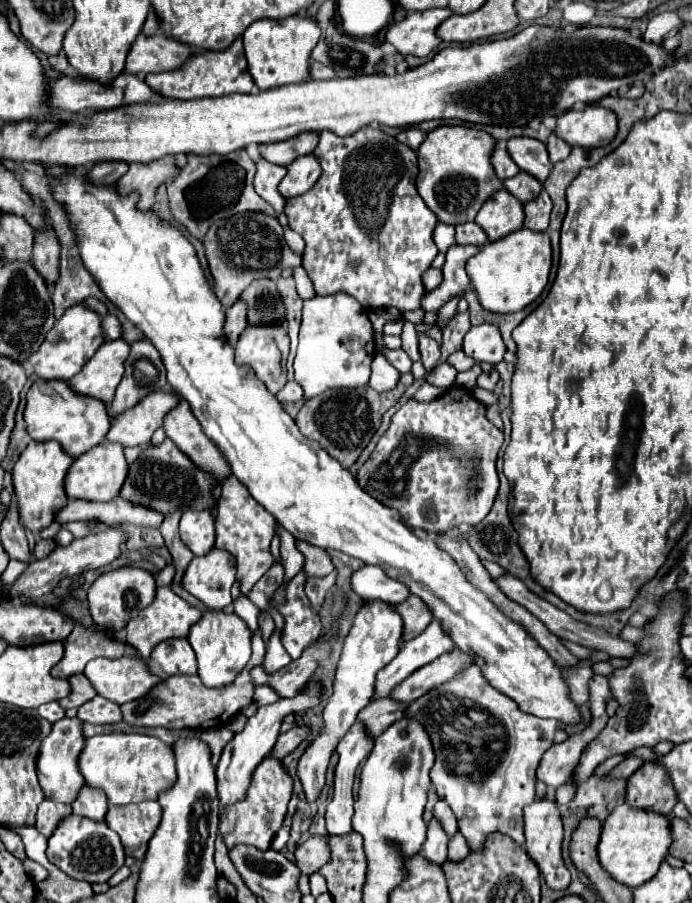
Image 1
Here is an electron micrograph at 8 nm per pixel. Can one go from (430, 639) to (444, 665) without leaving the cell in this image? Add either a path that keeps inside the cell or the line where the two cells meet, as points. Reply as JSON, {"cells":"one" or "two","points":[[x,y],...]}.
{"cells":"two","points":[[390,697],[393,690],[411,676],[415,670],[430,664],[433,660],[447,652],[452,652],[455,648]]}

